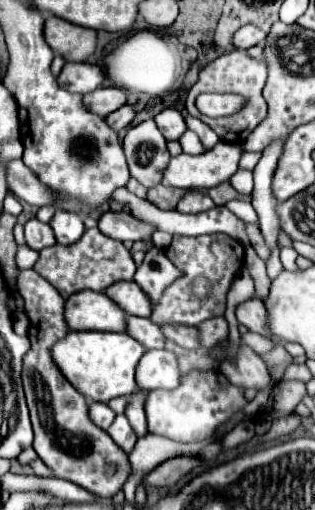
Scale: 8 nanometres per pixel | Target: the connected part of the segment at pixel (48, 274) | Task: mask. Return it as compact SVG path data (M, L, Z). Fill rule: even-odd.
M99 228L85 230L79 242L71 244L69 248L61 248L59 244L49 246L39 252L37 266L33 266L39 276L43 276L63 298L69 298L75 292L81 290L95 290L103 292L111 284L121 280L133 280L135 274L135 262L129 254L129 250L123 246L123 242L113 240L99 232Z

